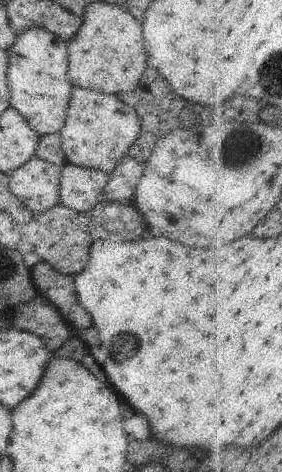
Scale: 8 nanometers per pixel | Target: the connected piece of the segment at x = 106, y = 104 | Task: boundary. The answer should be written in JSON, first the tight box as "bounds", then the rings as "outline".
{"bounds":[60,87,141,174],"outline":[[[72,87],[66,124],[60,134],[67,163],[110,174],[126,156],[140,131],[141,120],[138,113],[130,105],[124,104],[118,95]]]}

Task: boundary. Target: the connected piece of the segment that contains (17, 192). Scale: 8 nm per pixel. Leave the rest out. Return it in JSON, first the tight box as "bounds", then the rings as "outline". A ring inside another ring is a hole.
{"bounds":[9,155,61,214],"outline":[[[34,155],[9,177],[9,189],[22,202],[22,207],[44,214],[59,204],[61,167]]]}

